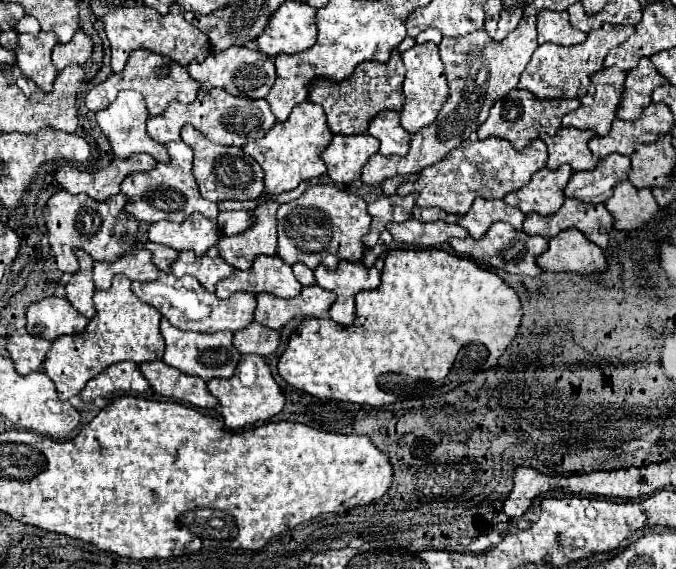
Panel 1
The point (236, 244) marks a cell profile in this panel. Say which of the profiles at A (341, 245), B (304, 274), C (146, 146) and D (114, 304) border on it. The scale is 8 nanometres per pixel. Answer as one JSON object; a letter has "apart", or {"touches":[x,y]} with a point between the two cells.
{"A":{"touches":[277,229]},"B":"apart","C":"apart","D":"apart"}

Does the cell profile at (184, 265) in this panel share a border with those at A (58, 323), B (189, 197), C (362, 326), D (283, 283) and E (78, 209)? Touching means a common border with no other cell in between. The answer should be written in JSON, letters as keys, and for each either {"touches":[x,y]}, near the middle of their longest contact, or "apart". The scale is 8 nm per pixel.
{"A":"apart","B":"apart","C":"apart","D":{"touches":[221,279]},"E":"apart"}

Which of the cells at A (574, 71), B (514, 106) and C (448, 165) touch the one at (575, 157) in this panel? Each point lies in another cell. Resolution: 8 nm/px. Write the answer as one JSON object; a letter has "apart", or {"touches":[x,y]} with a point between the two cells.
{"A":"apart","B":{"touches":[549,133]},"C":{"touches":[547,149]}}

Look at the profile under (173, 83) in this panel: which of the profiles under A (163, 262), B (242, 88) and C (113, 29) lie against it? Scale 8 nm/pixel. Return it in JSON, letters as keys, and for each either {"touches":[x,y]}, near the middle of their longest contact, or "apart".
{"A":"apart","B":{"touches":[192,76]},"C":{"touches":[150,51]}}

